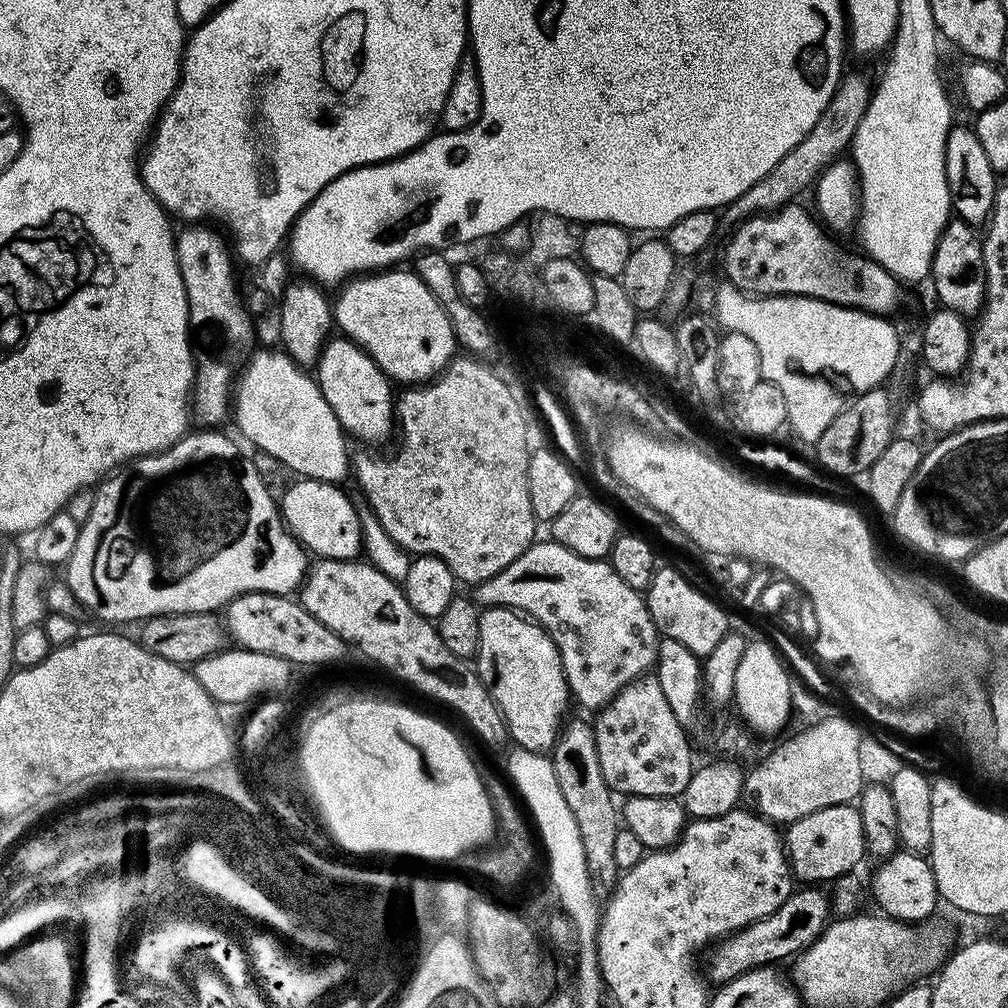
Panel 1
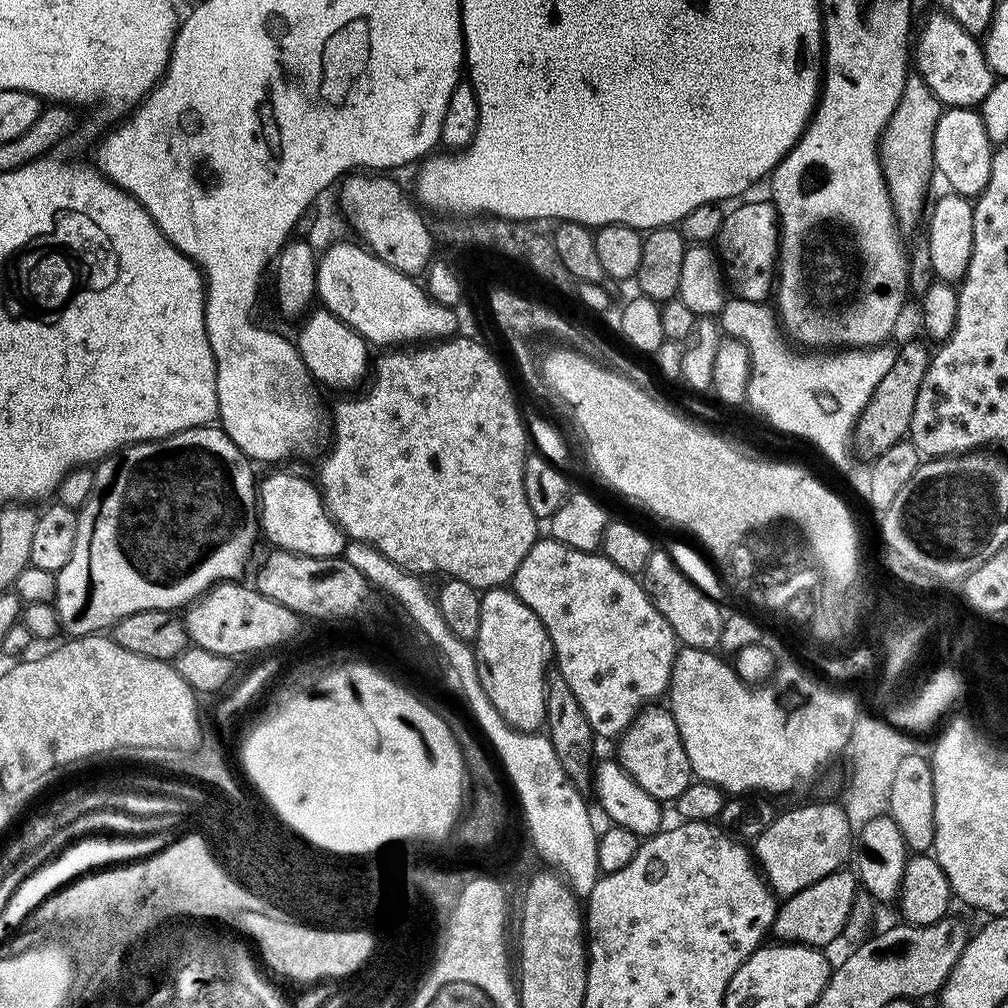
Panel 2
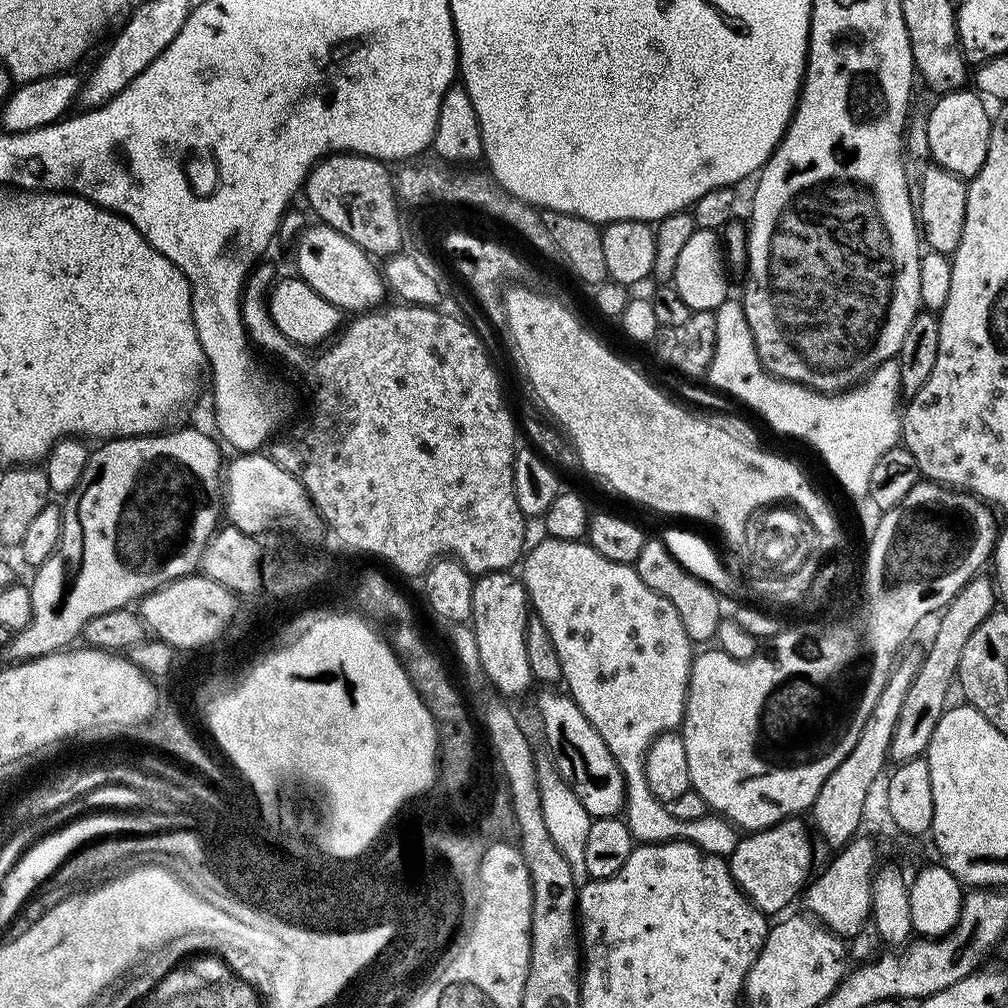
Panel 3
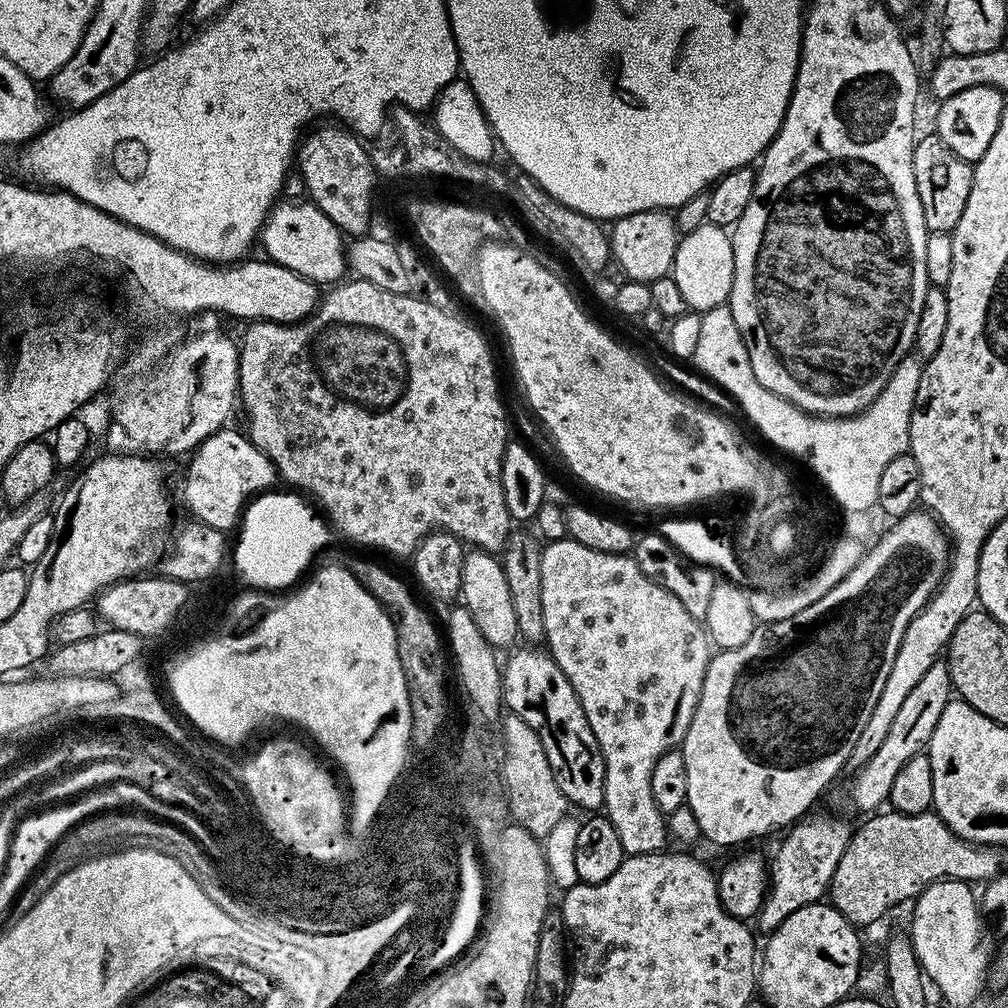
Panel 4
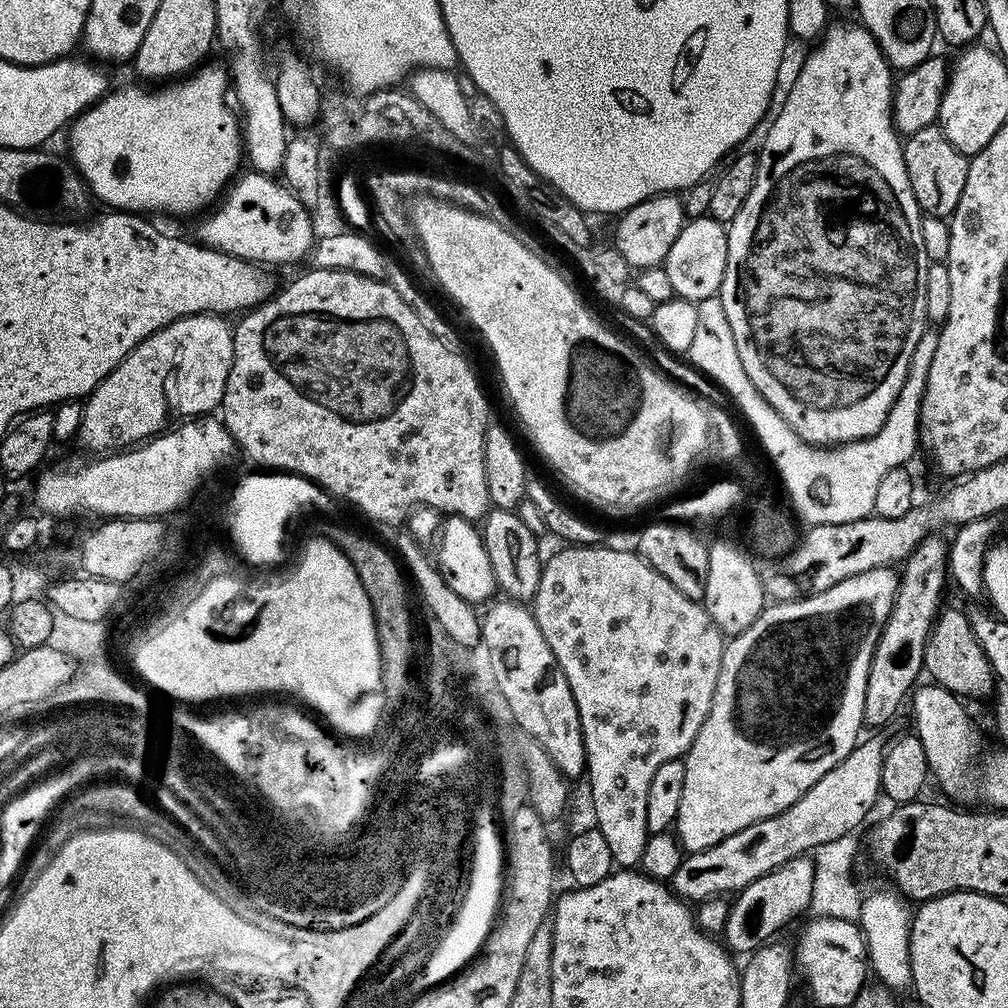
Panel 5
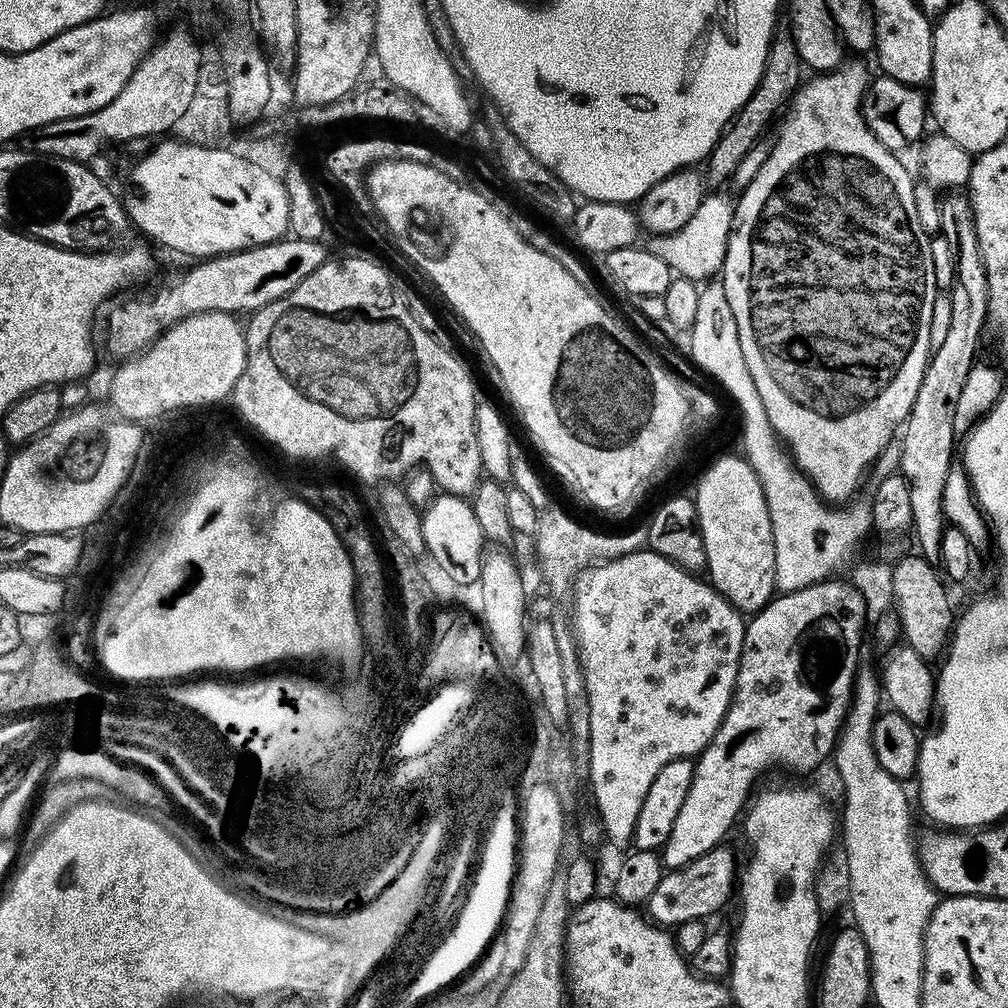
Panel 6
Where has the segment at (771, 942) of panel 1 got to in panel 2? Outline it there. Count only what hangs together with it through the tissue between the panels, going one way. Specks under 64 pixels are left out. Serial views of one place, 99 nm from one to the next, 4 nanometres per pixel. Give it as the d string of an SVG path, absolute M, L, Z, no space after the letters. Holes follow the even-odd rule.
M841 870L826 874L826 878L818 878L814 886L798 890L798 894L787 897L777 907L771 935L786 944L805 944L821 950L827 949L827 944L835 945L838 934L842 934L842 926L846 926L846 918L850 918L850 906L854 906L857 887L856 874L852 870Z

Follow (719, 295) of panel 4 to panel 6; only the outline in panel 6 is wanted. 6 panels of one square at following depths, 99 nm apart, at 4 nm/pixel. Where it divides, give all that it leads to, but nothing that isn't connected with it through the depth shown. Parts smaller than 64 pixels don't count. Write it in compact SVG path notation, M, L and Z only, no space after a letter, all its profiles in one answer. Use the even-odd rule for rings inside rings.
M712 192L705 195L697 213L686 222L679 232L670 235L649 235L642 246L648 253L658 254L667 265L679 276L695 282L704 282L717 275L722 269L729 235L732 232L735 203L724 192Z

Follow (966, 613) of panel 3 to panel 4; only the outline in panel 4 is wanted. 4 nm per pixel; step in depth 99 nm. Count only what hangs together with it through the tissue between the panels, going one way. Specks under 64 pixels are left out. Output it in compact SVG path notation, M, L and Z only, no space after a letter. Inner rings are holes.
M938 662L930 666L926 674L922 674L918 686L910 690L906 702L902 702L902 707L898 709L898 715L890 726L890 734L886 734L878 754L874 754L874 758L870 758L870 762L866 762L864 767L859 769L857 776L860 777L852 784L852 804L858 811L872 814L888 804L890 786L894 786L894 778L898 778L898 770L902 770L902 766L906 766L910 758L921 755L927 749L930 738L934 734L934 726L938 726L938 718L953 696L954 689L947 663Z

